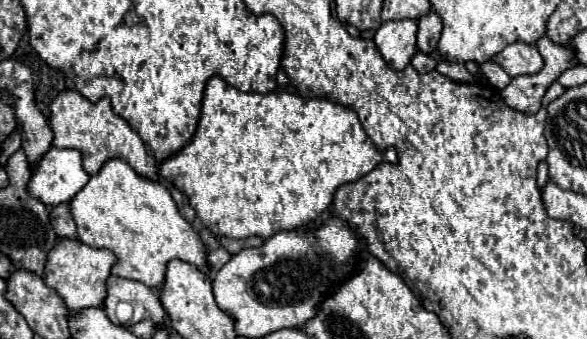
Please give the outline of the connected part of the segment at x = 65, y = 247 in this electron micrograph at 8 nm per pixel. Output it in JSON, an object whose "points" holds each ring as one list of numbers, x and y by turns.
{"points":[[60,239,46,257,44,281,50,289,54,289,66,303,68,309,76,311,88,305,102,307,104,303,104,281,110,277,110,269,116,263,116,257,108,249,96,249,84,245,78,239]]}

